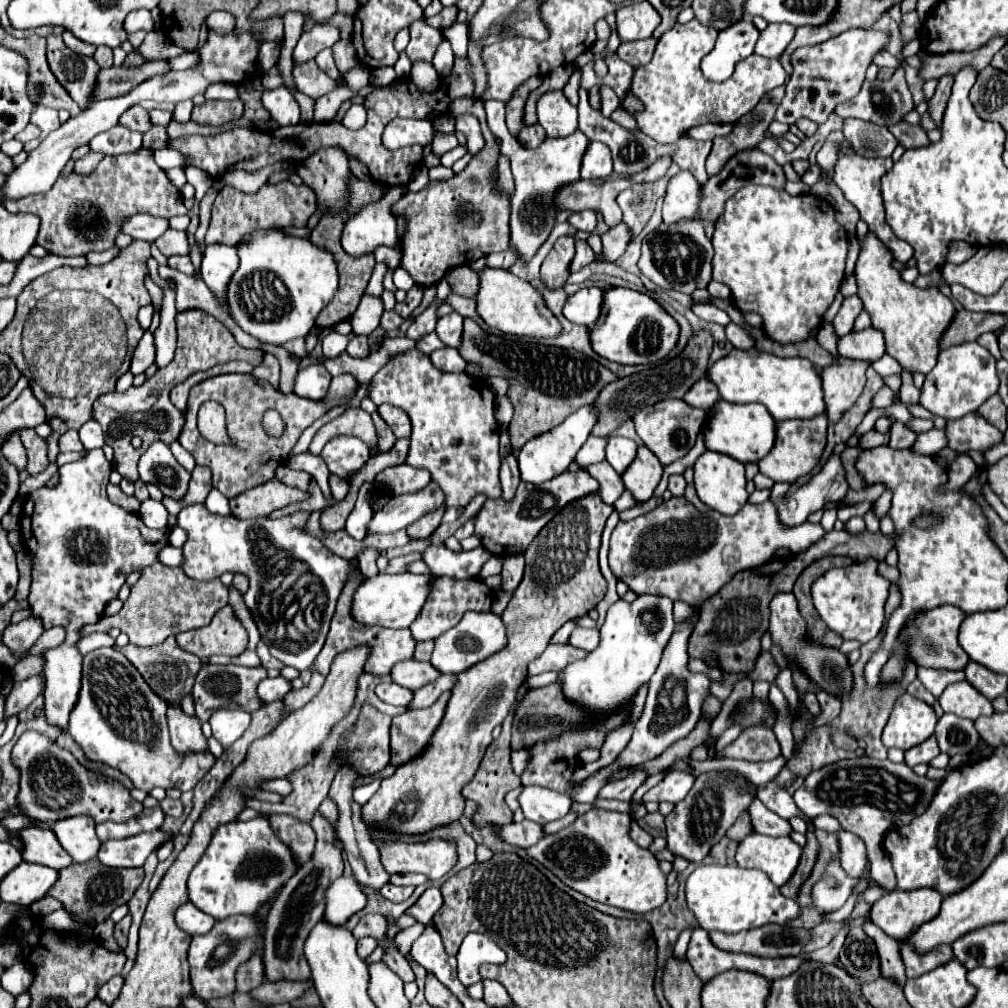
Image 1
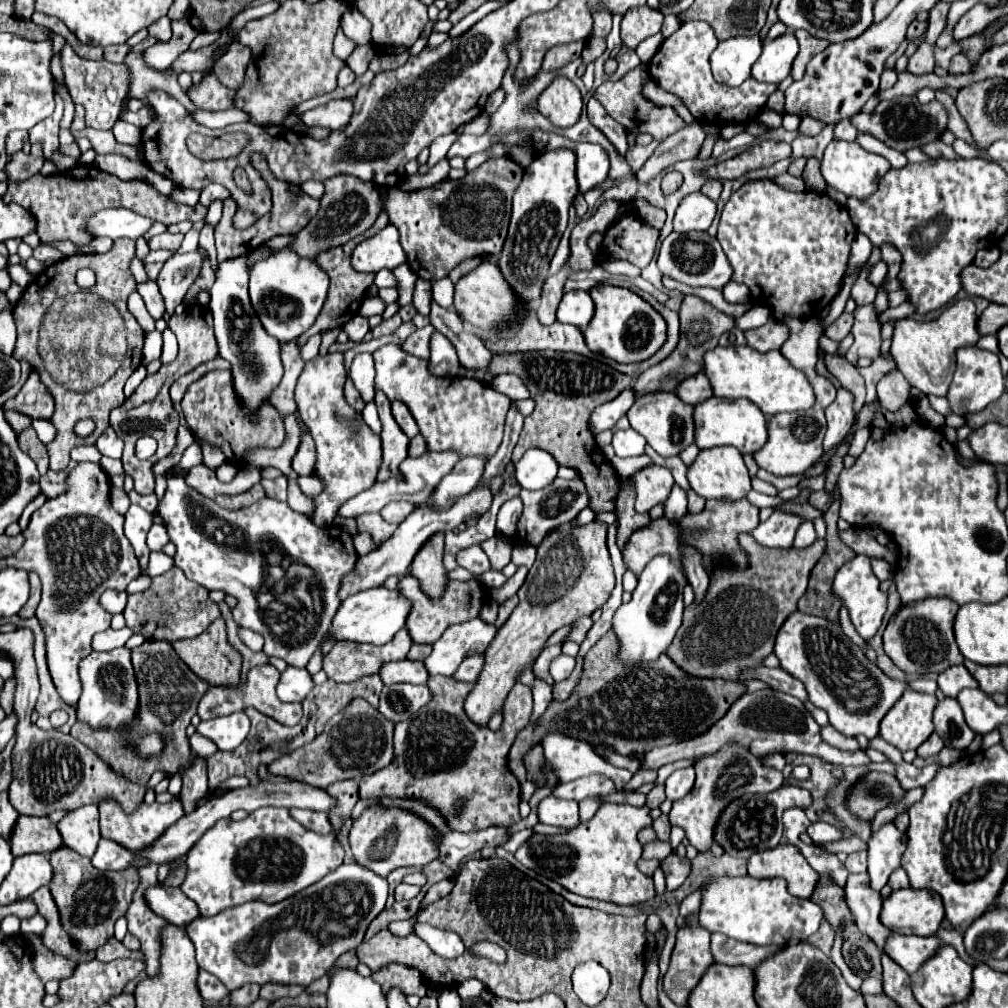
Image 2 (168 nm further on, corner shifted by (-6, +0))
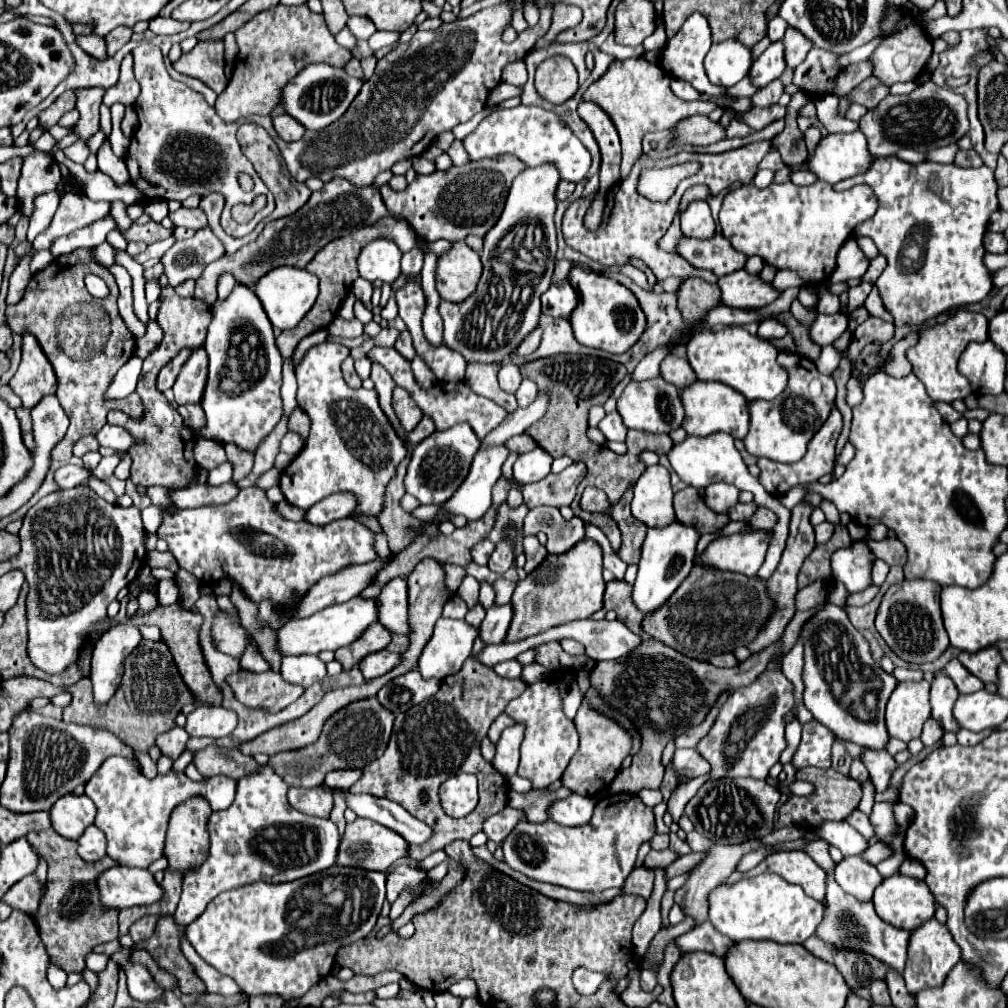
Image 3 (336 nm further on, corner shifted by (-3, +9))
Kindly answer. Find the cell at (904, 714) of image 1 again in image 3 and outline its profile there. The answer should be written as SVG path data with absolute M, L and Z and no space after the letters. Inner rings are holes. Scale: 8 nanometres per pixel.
M926 680L896 684L886 706L886 724L892 738L904 742L920 738L922 726L930 718L928 690Z

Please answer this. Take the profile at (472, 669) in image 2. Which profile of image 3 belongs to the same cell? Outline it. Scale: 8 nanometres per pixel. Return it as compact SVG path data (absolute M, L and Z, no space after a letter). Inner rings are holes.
M494 604L488 612L486 612L486 618L480 626L480 636L486 644L500 644L504 642L506 638L506 632L510 628L510 622L512 622L512 616L514 616L514 610L512 610L512 604L504 604L504 606L498 606Z

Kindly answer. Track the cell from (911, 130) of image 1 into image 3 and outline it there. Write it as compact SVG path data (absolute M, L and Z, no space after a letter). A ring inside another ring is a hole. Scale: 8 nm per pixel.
M960 150L956 154L954 164L960 166L960 168L968 168L968 166L982 166L984 162L982 162L982 158L974 150Z

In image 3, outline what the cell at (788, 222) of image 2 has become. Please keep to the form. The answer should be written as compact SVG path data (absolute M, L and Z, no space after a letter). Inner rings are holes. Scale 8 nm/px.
M792 182L770 184L760 190L754 184L726 194L720 210L720 228L730 244L746 256L762 256L778 270L796 270L806 282L826 282L836 266L840 246L852 236L854 226L872 218L878 200L866 184L836 192L826 182L796 186Z

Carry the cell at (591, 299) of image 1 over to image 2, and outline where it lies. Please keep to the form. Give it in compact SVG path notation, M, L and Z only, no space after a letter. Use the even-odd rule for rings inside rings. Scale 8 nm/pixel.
M569 291L563 295L559 309L557 309L557 319L569 325L577 325L581 331L587 329L595 315L595 303L587 291Z

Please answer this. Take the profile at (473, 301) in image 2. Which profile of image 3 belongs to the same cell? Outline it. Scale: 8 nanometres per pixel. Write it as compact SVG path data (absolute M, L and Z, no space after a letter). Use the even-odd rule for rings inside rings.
M454 242L452 248L436 262L436 290L442 300L466 300L466 296L476 290L480 268L480 256L464 242Z

